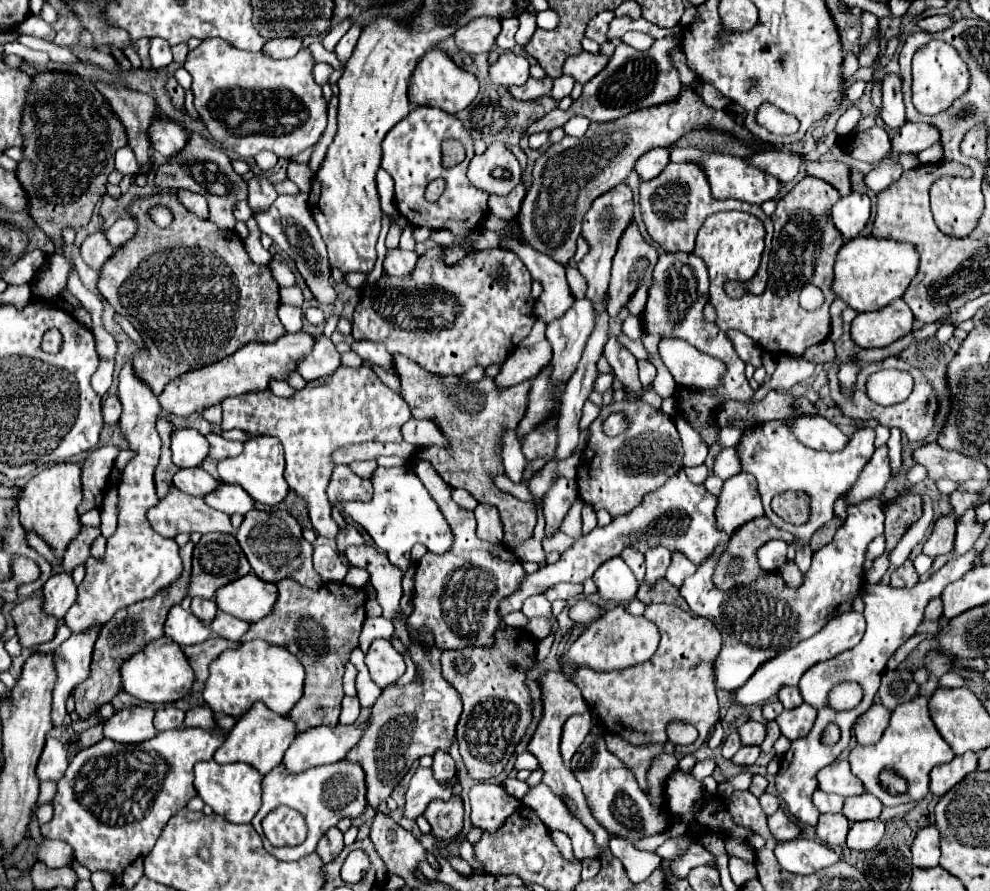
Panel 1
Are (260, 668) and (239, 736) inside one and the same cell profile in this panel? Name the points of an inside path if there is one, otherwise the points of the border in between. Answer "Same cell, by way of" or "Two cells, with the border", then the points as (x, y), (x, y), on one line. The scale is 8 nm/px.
Two cells, with the border (237, 718), (244, 715), (257, 702), (264, 703), (265, 706), (268, 706), (277, 714), (289, 716)

